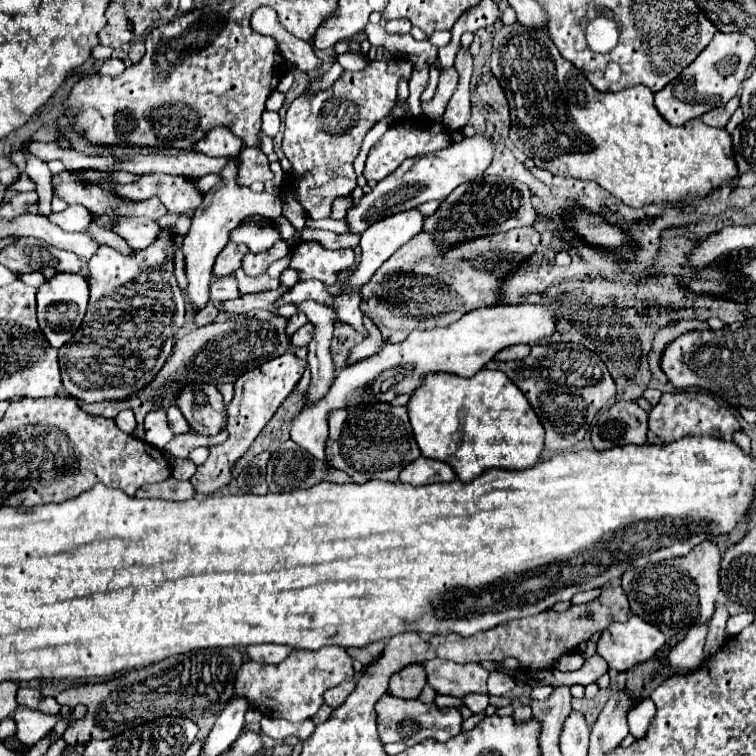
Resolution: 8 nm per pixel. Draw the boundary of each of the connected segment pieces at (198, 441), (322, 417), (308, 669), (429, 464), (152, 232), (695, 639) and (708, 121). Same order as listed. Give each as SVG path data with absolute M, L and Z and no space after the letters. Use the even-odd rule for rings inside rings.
M187 431L187 433L181 433L181 435L175 435L165 451L169 451L173 457L179 457L179 459L185 459L195 447L211 447L211 445L219 445L227 439L227 433L221 431L213 437L201 437L201 433L193 433L193 431Z
M557 295L547 305L505 305L505 307L481 307L471 313L465 313L459 321L447 327L435 327L431 331L411 331L405 341L399 343L383 343L381 351L365 357L353 365L343 367L327 395L319 401L307 403L293 419L289 437L305 447L315 459L325 459L325 441L329 437L329 413L355 407L361 403L391 403L397 395L413 393L417 385L421 385L421 375L431 371L447 371L461 377L473 377L481 371L495 353L509 345L527 343L535 345L539 337L555 333L557 317L567 315L567 307L581 301L581 297L571 299L571 295Z
M324 646L317 653L293 651L279 665L263 665L247 661L241 665L235 677L235 695L249 699L251 707L261 711L265 717L283 717L291 723L303 723L311 719L323 705L323 693L343 681L351 681L355 675L351 657L345 648Z
M419 457L411 465L407 465L399 475L399 481L411 485L429 485L429 483L453 481L453 479L457 479L457 475L451 469L451 465L447 465L445 461L425 459L425 457Z
M117 217L109 229L121 235L129 243L129 247L135 249L145 249L147 245L151 245L151 241L155 241L159 233L159 225L145 217Z
M707 623L691 627L689 633L685 635L685 639L679 641L669 651L669 655L667 655L669 665L675 669L683 669L683 671L697 669L705 661L705 655L703 655L705 637L707 637Z
M733 97L731 101L727 101L725 105L721 105L721 107L717 107L717 109L713 109L713 111L709 111L709 113L705 113L703 117L701 117L701 121L705 123L705 125L709 125L709 127L725 127L727 125L727 121L731 119L731 115L737 111L737 107L739 107L739 97Z

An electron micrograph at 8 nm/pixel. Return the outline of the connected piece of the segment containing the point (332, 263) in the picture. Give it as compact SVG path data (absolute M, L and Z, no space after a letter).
M301 241L291 252L289 269L299 273L299 281L319 279L327 285L339 283L339 275L355 267L353 249L325 251L315 241Z

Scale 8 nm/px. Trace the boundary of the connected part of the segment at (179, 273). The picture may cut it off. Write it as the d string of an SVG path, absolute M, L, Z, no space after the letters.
M175 246L175 277L177 277L177 281L179 281L179 287L181 287L181 291L185 293L185 257L183 257L183 251L181 249L177 249Z

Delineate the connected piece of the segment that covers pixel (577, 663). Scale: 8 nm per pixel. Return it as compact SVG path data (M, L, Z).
M569 653L565 657L559 657L559 661L555 663L555 667L559 671L575 671L575 669L579 669L583 665L583 661L585 659L579 653Z

